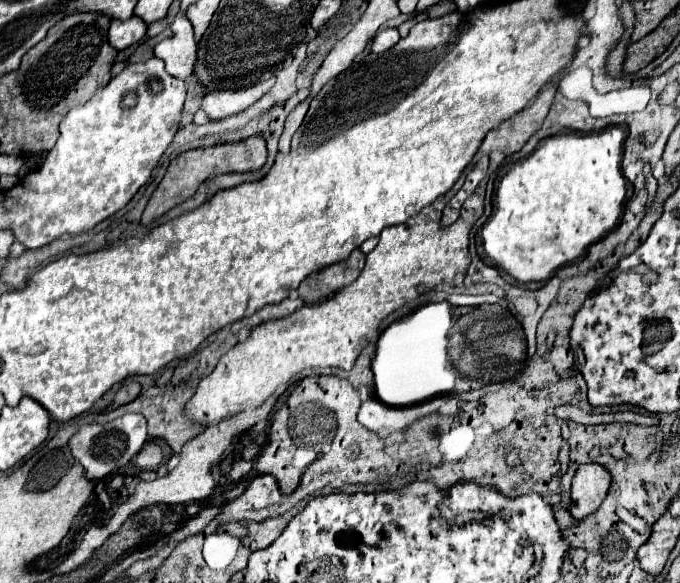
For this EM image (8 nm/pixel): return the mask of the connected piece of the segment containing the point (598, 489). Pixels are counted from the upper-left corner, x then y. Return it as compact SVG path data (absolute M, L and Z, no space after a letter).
M583 464L573 476L571 484L571 516L581 520L593 514L607 496L609 472L599 464Z

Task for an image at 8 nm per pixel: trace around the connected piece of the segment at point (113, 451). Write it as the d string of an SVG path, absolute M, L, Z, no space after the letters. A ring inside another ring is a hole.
M125 414L107 424L85 424L69 440L69 450L73 458L85 468L89 480L101 480L109 472L125 466L147 440L147 422L141 414Z

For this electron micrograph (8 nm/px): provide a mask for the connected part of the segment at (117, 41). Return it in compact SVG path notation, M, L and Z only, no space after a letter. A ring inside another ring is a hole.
M133 16L131 20L113 20L109 28L109 44L115 50L123 50L135 42L139 42L147 32L147 26L143 20Z

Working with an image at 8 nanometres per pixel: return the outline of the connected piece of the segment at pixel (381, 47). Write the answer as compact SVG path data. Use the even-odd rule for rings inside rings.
M387 28L387 30L379 32L379 34L373 38L373 48L371 48L371 50L377 52L377 54L381 54L381 52L393 48L399 40L401 40L401 36L399 36L397 28Z

